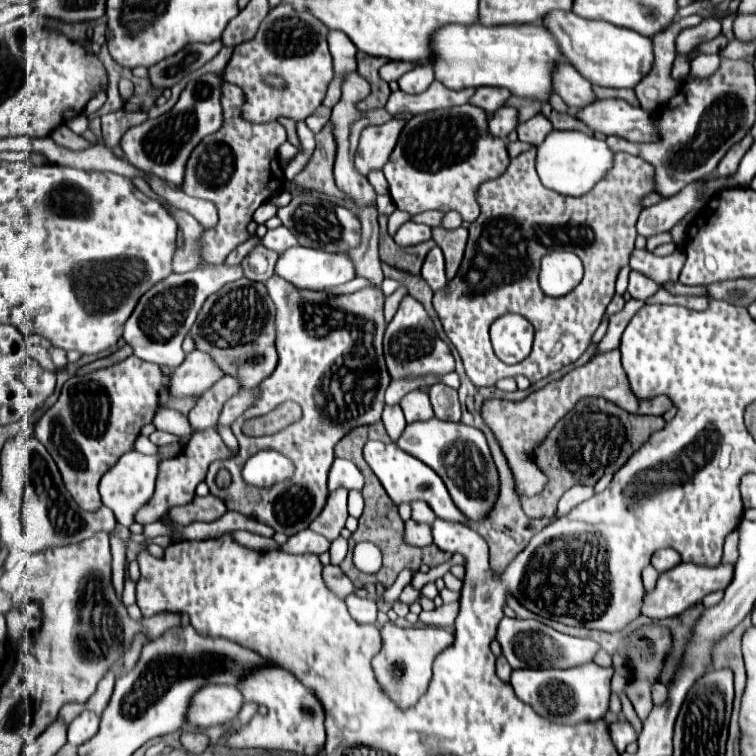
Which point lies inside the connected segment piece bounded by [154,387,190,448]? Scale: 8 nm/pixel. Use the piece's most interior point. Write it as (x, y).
(172, 422)

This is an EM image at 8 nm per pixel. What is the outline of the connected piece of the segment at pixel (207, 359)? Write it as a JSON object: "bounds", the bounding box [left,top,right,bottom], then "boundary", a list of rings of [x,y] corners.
{"bounds":[172,350,224,396],"boundary":[[[192,350],[186,356],[184,364],[176,372],[172,372],[172,392],[176,396],[202,394],[210,390],[222,376],[224,372],[210,354]]]}

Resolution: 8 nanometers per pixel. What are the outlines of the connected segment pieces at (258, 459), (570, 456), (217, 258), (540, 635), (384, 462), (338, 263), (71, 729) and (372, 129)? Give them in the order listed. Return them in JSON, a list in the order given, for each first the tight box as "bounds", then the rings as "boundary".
[{"bounds":[242,450,292,488],"boundary":[[[264,450],[246,462],[242,474],[248,484],[268,488],[268,486],[292,476],[292,462],[284,456],[278,456],[278,452]]]},{"bounds":[522,398,664,518],"boundary":[[[606,398],[580,400],[538,446],[536,462],[548,474],[550,482],[540,496],[522,498],[522,510],[530,518],[552,518],[556,514],[556,504],[566,490],[576,484],[594,486],[604,474],[620,470],[628,458],[648,442],[652,432],[664,428],[664,424],[662,416],[636,416]]]},{"bounds":[182,84,286,264],"boundary":[[[222,84],[220,104],[224,110],[224,124],[218,132],[202,138],[202,142],[192,150],[182,190],[188,196],[210,200],[218,208],[218,224],[202,232],[198,240],[200,256],[204,264],[222,264],[226,256],[242,242],[250,240],[248,224],[256,212],[256,208],[268,202],[280,190],[270,190],[284,182],[284,172],[278,158],[278,146],[286,142],[286,130],[278,122],[268,124],[248,124],[240,116],[240,104],[244,104],[244,94],[238,86]]]},{"bounds":[496,618,600,668],"boundary":[[[502,618],[498,626],[496,640],[502,646],[502,654],[510,662],[512,668],[572,668],[578,664],[592,662],[600,644],[594,640],[572,638],[556,632],[554,628],[538,622],[538,620],[518,620],[518,618]]]},{"bounds":[364,442,466,524],"boundary":[[[368,442],[364,446],[364,460],[368,462],[368,466],[372,468],[372,472],[378,476],[378,480],[382,482],[384,490],[388,492],[388,496],[396,502],[396,504],[402,504],[402,502],[416,502],[416,500],[422,500],[426,502],[438,518],[444,518],[444,520],[456,520],[456,522],[464,522],[466,524],[466,518],[464,514],[456,508],[456,504],[452,504],[452,498],[448,496],[448,490],[444,488],[444,482],[440,480],[440,476],[436,476],[436,472],[432,472],[432,468],[424,466],[418,458],[412,458],[410,454],[402,452],[394,442],[390,444],[384,444],[384,442]]]},{"bounds":[276,246,356,290],"boundary":[[[304,246],[286,250],[276,262],[276,274],[300,290],[324,290],[356,276],[346,254],[328,254]]]},{"bounds":[68,710,100,746],"boundary":[[[82,710],[70,724],[68,724],[68,742],[80,746],[88,742],[98,732],[100,716],[90,710]]]},{"bounds":[354,118,406,176],"boundary":[[[390,118],[380,126],[368,126],[362,130],[358,152],[354,158],[356,170],[360,174],[366,176],[372,168],[382,168],[388,162],[388,156],[394,150],[404,124],[406,120],[402,118]]]}]

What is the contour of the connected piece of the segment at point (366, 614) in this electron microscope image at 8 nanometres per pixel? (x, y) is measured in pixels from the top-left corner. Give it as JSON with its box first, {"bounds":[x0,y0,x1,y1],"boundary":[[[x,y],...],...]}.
{"bounds":[344,594,376,624],"boundary":[[[350,594],[350,596],[346,596],[344,602],[354,620],[370,620],[370,624],[376,622],[376,602],[374,600],[358,598],[358,596]]]}

